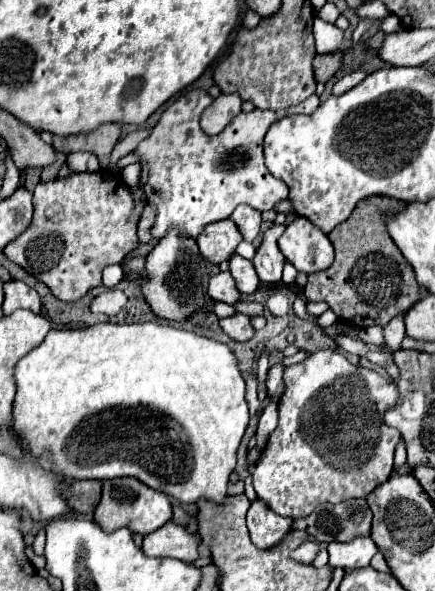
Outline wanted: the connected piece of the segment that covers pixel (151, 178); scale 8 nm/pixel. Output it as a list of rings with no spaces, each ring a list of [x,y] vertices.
[[[194,89],[194,91],[184,93],[160,115],[160,121],[156,123],[156,127],[150,131],[150,135],[144,141],[138,143],[138,147],[134,151],[140,155],[140,165],[142,165],[140,187],[146,193],[148,205],[152,205],[156,209],[154,225],[150,227],[150,235],[154,239],[166,237],[170,229],[178,229],[180,235],[196,239],[208,223],[228,219],[232,215],[232,211],[236,209],[236,205],[240,205],[240,203],[248,203],[258,211],[270,211],[278,201],[286,199],[288,197],[286,183],[276,179],[264,163],[264,153],[262,153],[264,145],[262,143],[264,143],[266,131],[270,129],[272,123],[276,123],[282,117],[296,115],[296,113],[314,113],[320,105],[320,99],[316,95],[310,95],[306,101],[302,101],[294,107],[288,107],[286,111],[254,109],[252,113],[240,113],[226,125],[226,129],[222,133],[210,137],[202,131],[200,117],[202,117],[202,111],[208,109],[212,101],[214,99],[204,89]]]

